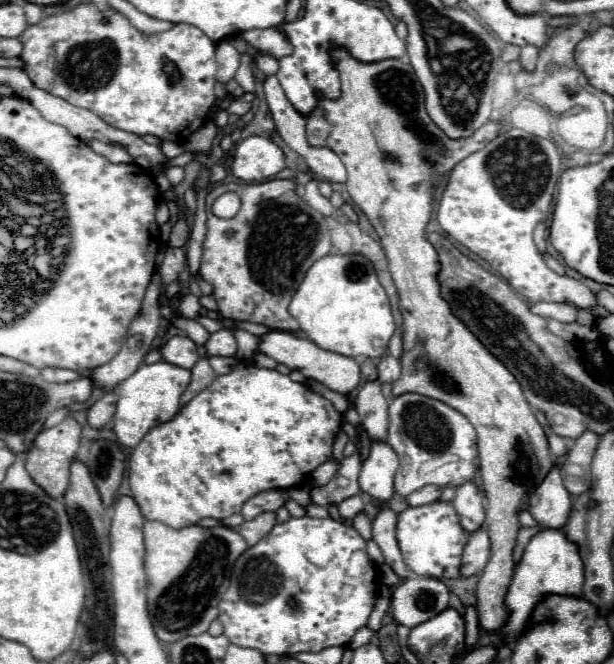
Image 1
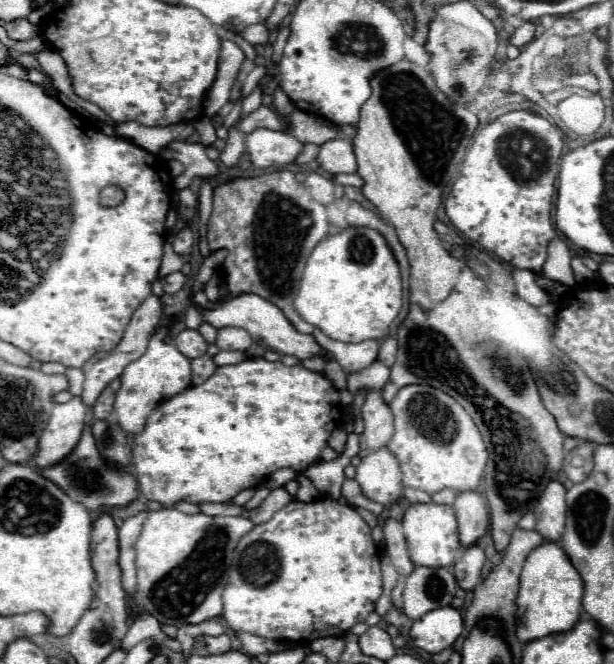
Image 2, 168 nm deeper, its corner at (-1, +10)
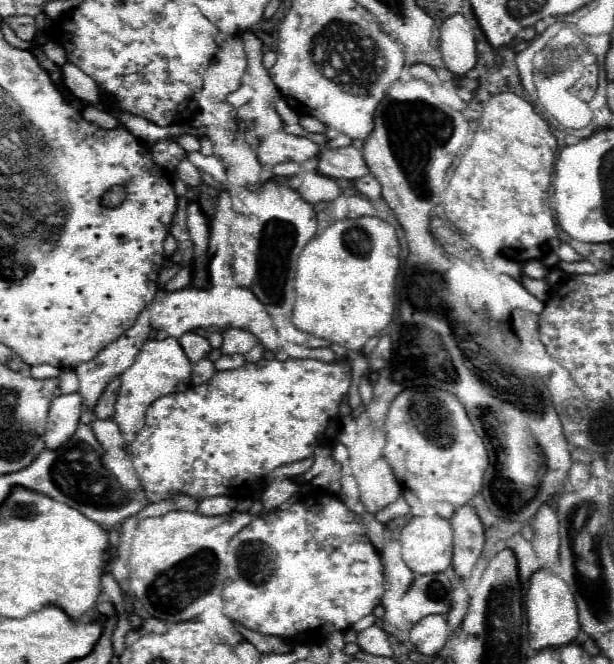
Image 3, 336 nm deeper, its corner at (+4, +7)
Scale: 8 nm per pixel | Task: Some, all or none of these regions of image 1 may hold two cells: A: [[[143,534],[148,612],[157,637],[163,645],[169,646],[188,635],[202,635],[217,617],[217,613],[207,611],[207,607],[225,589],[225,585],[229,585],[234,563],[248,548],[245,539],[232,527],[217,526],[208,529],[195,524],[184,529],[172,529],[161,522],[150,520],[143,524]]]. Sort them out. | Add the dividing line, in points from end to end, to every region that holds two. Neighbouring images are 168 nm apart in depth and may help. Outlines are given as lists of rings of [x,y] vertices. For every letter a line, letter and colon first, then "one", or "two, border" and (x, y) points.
A: one

